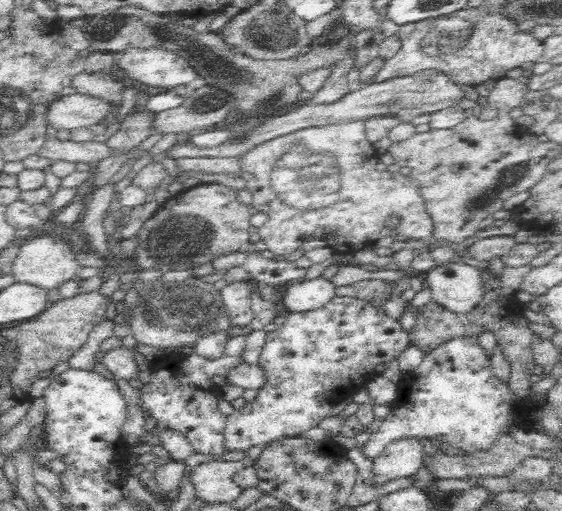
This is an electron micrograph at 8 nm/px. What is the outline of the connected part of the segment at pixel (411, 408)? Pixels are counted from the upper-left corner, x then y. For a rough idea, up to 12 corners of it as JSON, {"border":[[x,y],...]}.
{"border":[[478,338],[403,372],[362,447],[412,435],[466,454],[494,443],[514,397]]}

